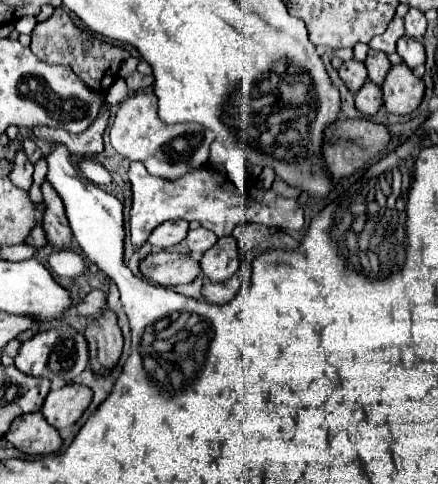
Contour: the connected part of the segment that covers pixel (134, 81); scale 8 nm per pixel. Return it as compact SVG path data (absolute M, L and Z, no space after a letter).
M133 72L131 76L127 76L127 88L129 88L131 94L135 94L139 90L145 90L149 86L153 86L153 76L143 76L139 72Z

